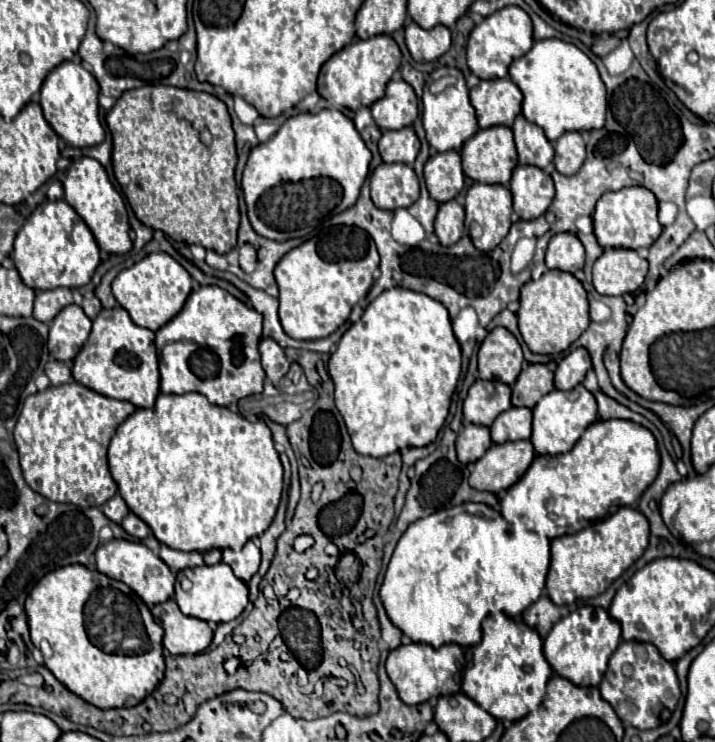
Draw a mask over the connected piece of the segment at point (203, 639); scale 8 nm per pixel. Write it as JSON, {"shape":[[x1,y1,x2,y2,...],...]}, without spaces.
{"shape":[[174,599,152,607,154,621,164,629,164,647,170,655,196,655,212,643,212,629,206,621,186,617]]}

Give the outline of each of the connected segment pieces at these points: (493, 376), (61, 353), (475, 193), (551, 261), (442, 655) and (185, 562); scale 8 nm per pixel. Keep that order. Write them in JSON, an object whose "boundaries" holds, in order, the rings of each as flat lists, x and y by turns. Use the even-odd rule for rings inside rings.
{"boundaries":[[[496,327,486,335,478,351,480,379,514,385,522,361,522,349,516,337,508,329]],[[68,305,64,307,50,325,48,351,54,359,72,363,76,353,82,349,90,335,92,321,86,317,82,307]],[[474,183,466,193,466,229,476,249,488,253,500,245,512,225,512,193,504,185]],[[558,233,546,249,546,267,574,273,584,267,584,247,574,233]],[[422,643,400,645,388,655,386,671,400,699,406,705,418,705,418,703,430,701,432,697,452,695,460,691,460,681,462,681,462,671,464,671,464,649,454,643,442,645,440,649,434,649]],[[166,545,160,547,160,559,170,567,172,573,180,573,182,569,198,567,198,565,204,563,200,553,184,553,184,551,170,549,170,547,166,547]]]}

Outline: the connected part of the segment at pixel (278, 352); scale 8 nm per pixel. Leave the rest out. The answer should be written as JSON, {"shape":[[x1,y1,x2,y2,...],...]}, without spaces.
{"shape":[[262,339,258,345,258,351,262,355,262,367,266,371,266,377,272,381,274,387,278,387,278,381,286,375,290,361,284,355,284,349,274,339]]}

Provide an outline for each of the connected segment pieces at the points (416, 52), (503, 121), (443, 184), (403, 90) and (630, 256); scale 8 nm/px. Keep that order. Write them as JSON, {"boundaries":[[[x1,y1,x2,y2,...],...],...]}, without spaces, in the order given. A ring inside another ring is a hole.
{"boundaries":[[[416,23,406,27,406,47,414,61,430,63,442,57,452,45,450,31,444,25,436,25,432,29,422,29]],[[510,79,480,81,470,89,470,103,482,129,492,125,512,125,522,109,522,91]],[[446,151,434,153,424,165,424,179,428,193,434,201,452,201,464,187,464,172,460,153]],[[390,81,386,97,376,101,370,111,380,129,402,129,418,117,418,97,406,81]],[[604,249,596,259,592,277,600,295,634,293,646,277,648,261,630,249]]]}

